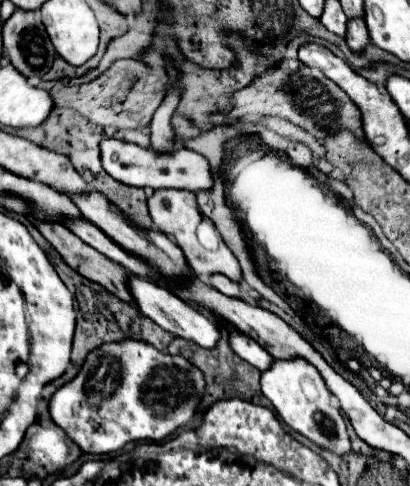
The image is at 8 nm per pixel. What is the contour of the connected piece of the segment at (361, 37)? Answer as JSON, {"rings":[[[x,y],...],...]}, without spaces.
{"rings":[[[360,17],[348,19],[348,29],[346,29],[346,43],[350,45],[352,51],[360,51],[364,45],[370,43],[368,29]]]}

